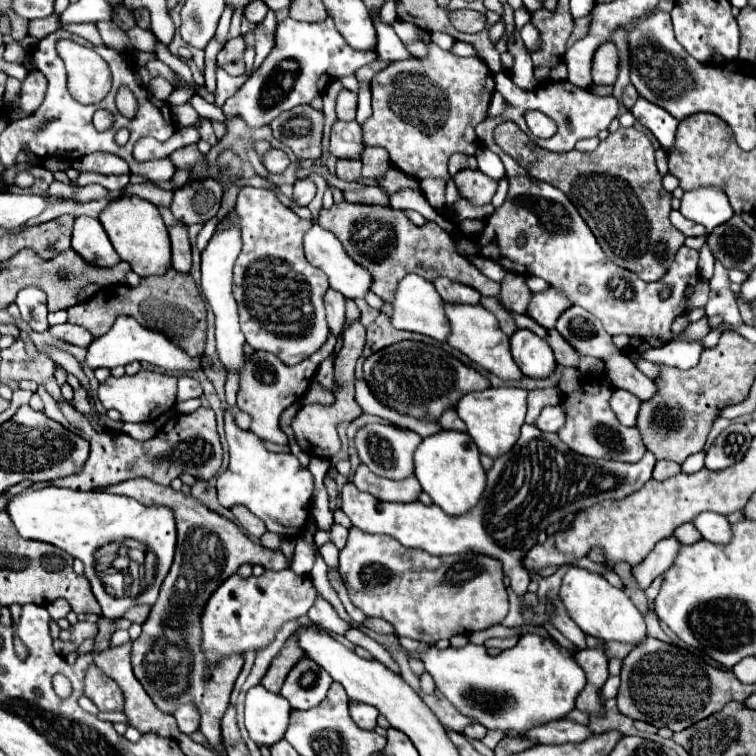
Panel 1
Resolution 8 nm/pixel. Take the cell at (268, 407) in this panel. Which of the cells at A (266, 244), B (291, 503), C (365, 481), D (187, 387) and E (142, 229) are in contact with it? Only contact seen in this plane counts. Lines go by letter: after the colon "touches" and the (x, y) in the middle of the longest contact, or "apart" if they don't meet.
A: touches (296, 363)
B: touches (256, 434)
C: apart
D: apart
E: apart

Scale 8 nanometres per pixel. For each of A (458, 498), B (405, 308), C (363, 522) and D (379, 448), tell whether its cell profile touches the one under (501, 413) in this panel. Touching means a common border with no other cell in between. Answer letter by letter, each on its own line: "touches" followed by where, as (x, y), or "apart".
A: touches (473, 442)
B: apart
C: touches (513, 446)
D: apart

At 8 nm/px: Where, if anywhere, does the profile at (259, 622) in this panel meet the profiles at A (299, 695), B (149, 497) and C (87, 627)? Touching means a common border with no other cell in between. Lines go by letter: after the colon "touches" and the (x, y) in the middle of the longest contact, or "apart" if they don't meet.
A: apart
B: touches (200, 634)
C: apart

